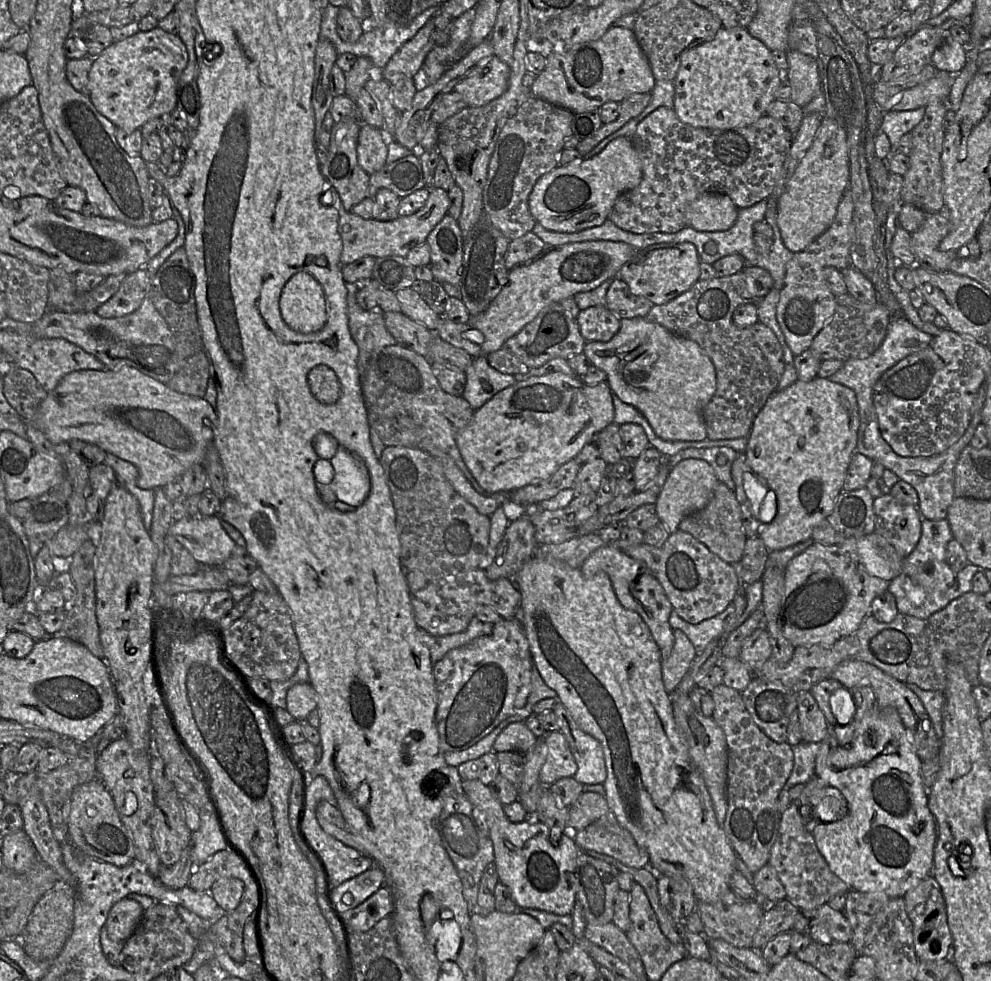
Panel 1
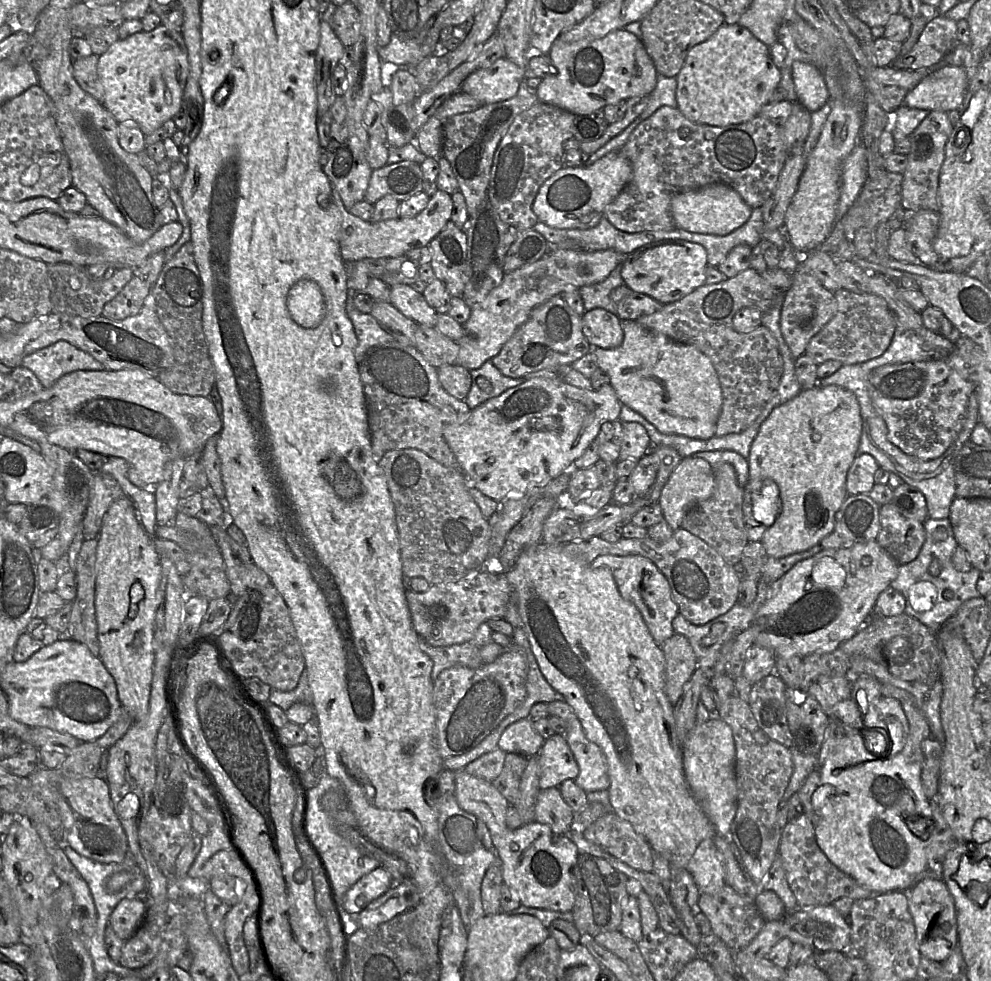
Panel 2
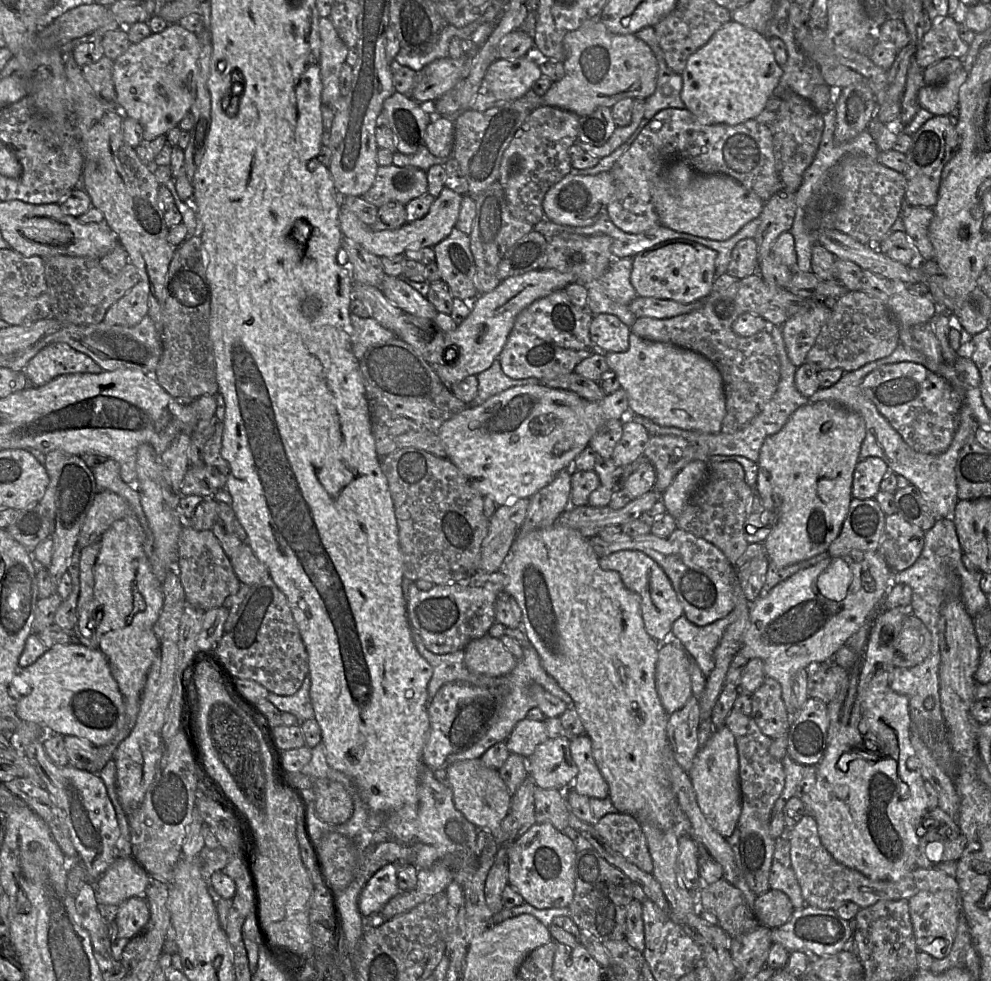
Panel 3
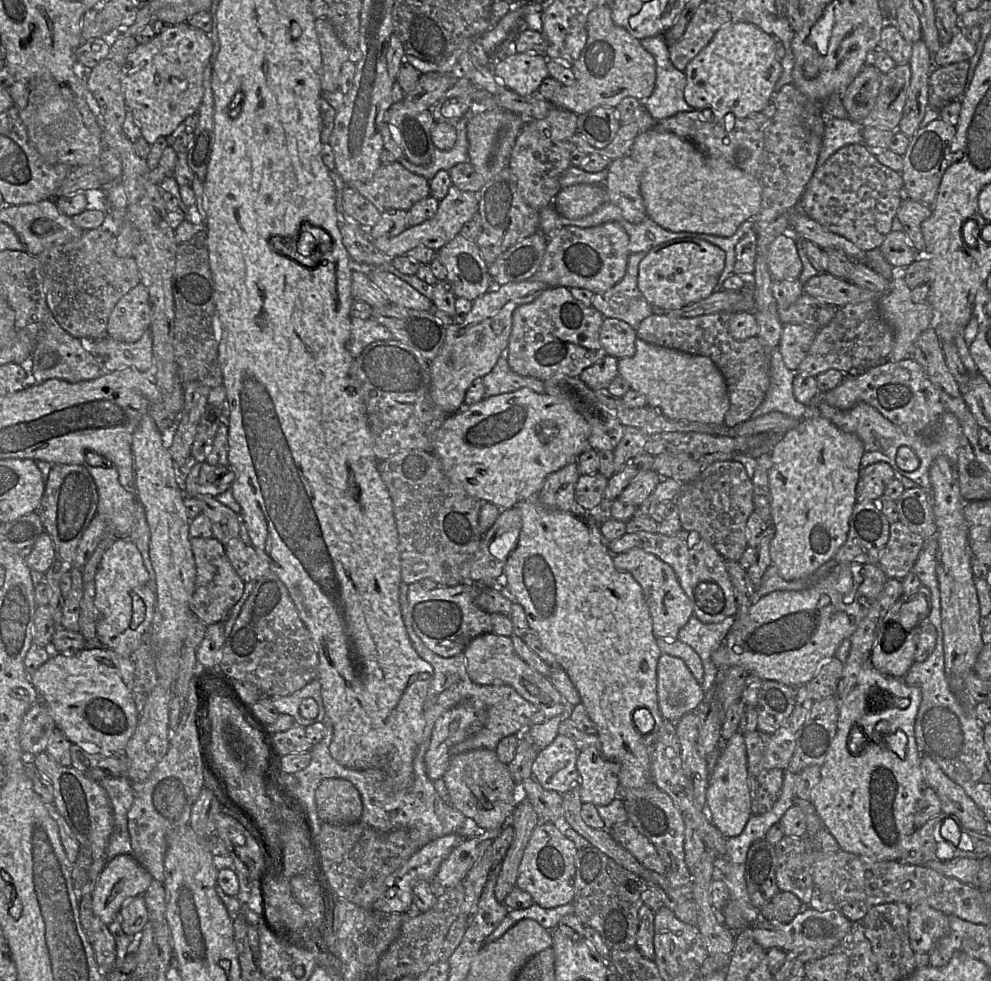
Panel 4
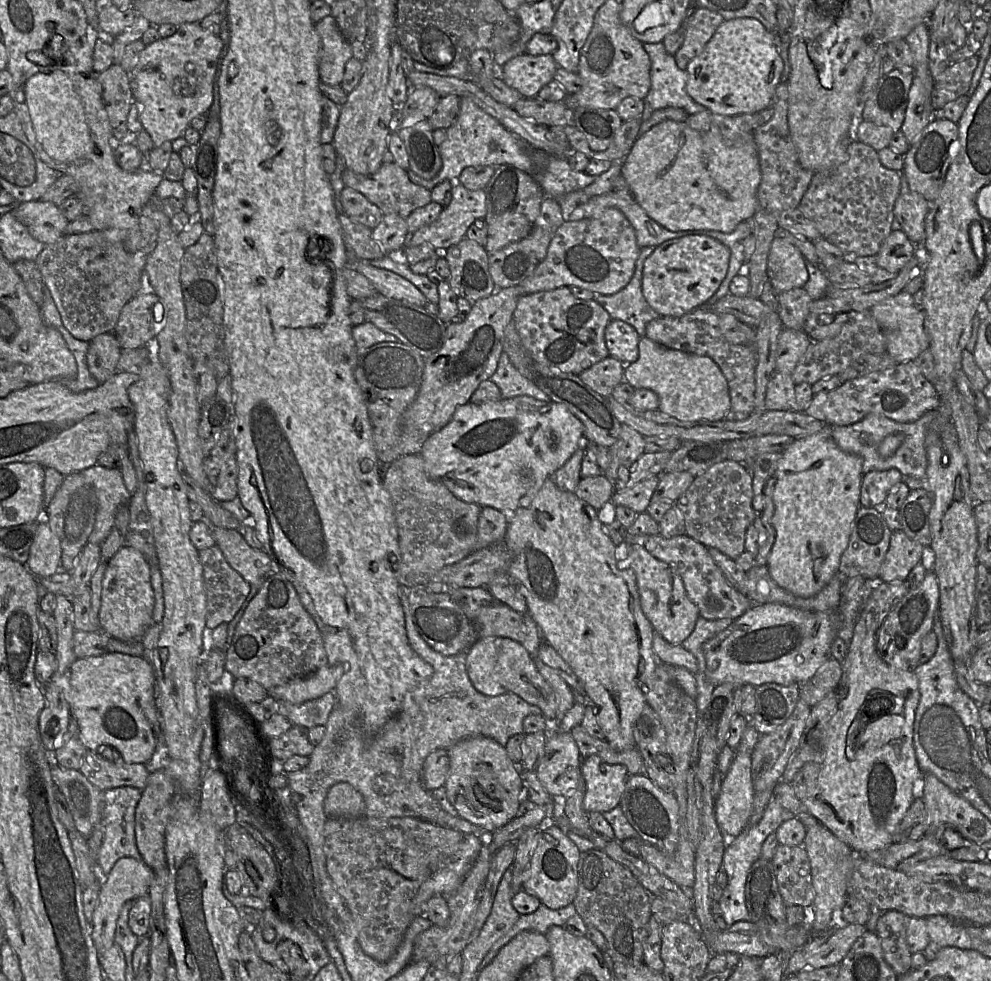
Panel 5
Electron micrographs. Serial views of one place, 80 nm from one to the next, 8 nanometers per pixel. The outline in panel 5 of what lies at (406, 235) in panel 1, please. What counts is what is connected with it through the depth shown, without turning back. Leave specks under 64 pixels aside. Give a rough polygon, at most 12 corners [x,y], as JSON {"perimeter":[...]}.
{"perimeter":[[455,182],[452,200],[405,246],[439,253],[457,245],[487,213],[485,189]]}

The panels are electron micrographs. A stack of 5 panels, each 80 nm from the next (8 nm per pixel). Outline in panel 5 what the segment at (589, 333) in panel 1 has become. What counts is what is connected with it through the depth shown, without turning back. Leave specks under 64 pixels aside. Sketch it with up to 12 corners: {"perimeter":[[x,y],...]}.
{"perimeter":[[612,319],[604,338],[609,356],[624,364],[638,359],[640,336]]}

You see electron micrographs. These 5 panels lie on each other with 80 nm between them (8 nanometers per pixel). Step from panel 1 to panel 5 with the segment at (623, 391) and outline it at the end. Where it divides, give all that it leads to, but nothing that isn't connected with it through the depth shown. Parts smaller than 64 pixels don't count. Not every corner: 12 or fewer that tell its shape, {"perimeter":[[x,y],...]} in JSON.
{"perimeter":[[640,337],[623,381],[681,421],[725,419],[714,360]]}

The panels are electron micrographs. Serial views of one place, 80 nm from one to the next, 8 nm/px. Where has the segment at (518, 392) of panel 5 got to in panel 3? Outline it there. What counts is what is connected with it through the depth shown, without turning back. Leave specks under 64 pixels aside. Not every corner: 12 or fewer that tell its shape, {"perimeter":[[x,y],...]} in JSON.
{"perimeter":[[498,358],[479,373],[477,406],[513,386],[539,385],[538,378],[512,379]]}

